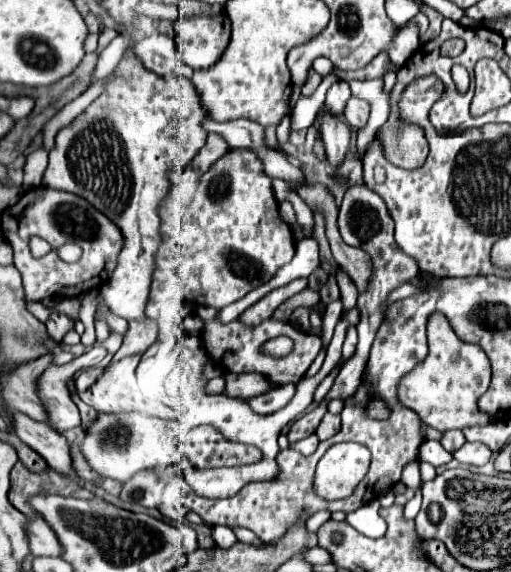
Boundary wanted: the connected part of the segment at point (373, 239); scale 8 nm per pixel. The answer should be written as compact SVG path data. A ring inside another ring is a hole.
M360 185L360 187L350 187L344 195L344 201L342 201L342 207L340 207L340 215L338 215L338 225L340 225L340 233L342 233L342 239L346 245L352 245L352 247L358 247L362 249L364 253L370 255L372 259L372 275L370 275L370 281L368 281L368 287L358 295L358 307L362 309L362 319L358 323L358 347L356 347L356 353L344 363L344 367L340 369L330 393L326 395L326 399L314 407L312 411L308 411L306 415L302 415L300 419L294 421L294 425L290 427L288 431L288 441L290 443L296 443L308 435L312 435L318 427L318 423L322 421L324 413L326 413L326 403L330 399L350 399L350 395L354 395L362 383L362 371L364 371L364 363L368 361L368 351L370 351L370 345L374 341L374 335L382 323L382 317L384 317L384 311L378 307L386 297L388 293L406 283L406 279L412 279L414 275L418 275L418 263L414 263L414 259L410 259L394 241L394 221L390 219L390 213L386 209L386 203L374 193L370 191L368 187Z

